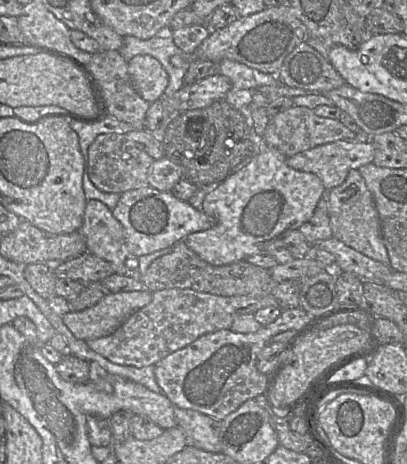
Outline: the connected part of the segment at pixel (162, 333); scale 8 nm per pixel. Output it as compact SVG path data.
M164 289L152 293L151 302L132 313L122 325L109 336L85 341L87 346L110 362L123 366L142 368L155 365L158 361L191 344L199 337L219 330L230 330L233 321L244 314L254 314L265 307L278 307L273 294L261 297L224 297L191 289Z

